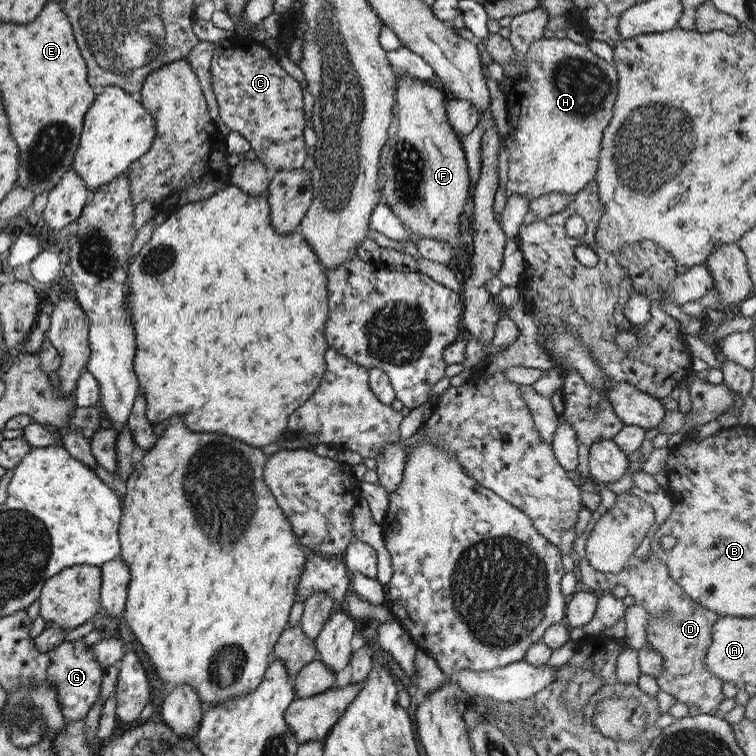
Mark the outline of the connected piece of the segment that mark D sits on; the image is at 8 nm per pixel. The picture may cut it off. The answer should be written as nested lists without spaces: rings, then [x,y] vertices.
[[[598,483],[600,502],[595,510],[591,512],[591,518],[581,534],[576,538],[576,549],[579,553],[577,570],[579,580],[587,588],[593,590],[607,590],[612,586],[621,584],[627,595],[634,598],[635,605],[643,605],[648,612],[649,620],[646,624],[646,642],[652,649],[655,649],[662,658],[663,671],[656,678],[658,690],[667,692],[674,698],[685,704],[687,715],[697,716],[698,714],[716,715],[717,706],[723,702],[721,693],[722,682],[713,678],[707,670],[704,658],[712,639],[712,626],[719,618],[713,611],[703,608],[696,603],[685,591],[670,577],[667,567],[658,559],[658,556],[651,556],[643,562],[641,568],[622,569],[618,573],[603,573],[593,570],[584,553],[584,541],[591,533],[595,522],[603,516],[604,512],[610,510],[616,499],[616,494],[608,489],[606,484]]]

